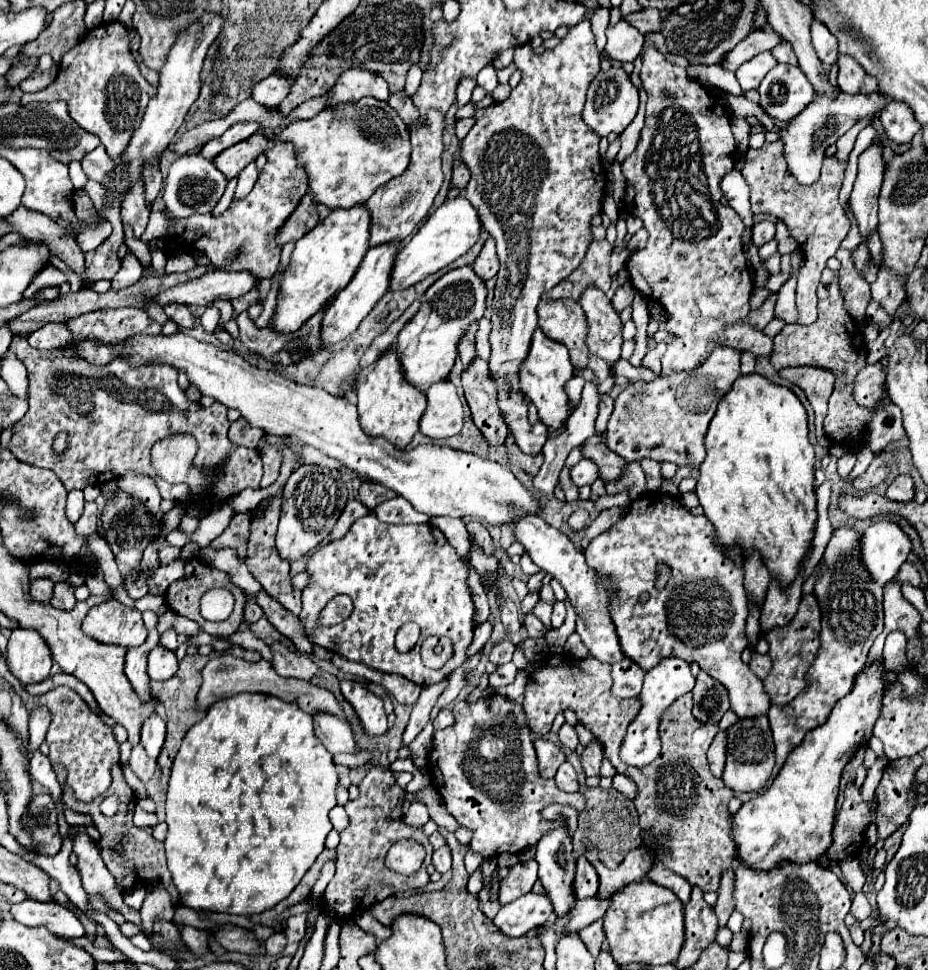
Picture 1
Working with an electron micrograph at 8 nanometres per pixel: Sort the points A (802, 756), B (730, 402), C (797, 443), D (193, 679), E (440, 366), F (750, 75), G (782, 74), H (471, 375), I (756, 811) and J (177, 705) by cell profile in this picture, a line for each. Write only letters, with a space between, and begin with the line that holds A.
A I
B C
D J
E
F
G
H

